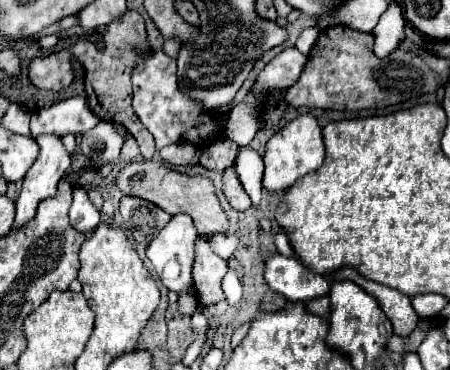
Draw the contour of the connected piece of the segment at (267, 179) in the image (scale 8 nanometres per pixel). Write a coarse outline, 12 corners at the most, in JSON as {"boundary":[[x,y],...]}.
{"boundary":[[300,114],[266,144],[264,188],[290,188],[324,162],[322,130]]}

